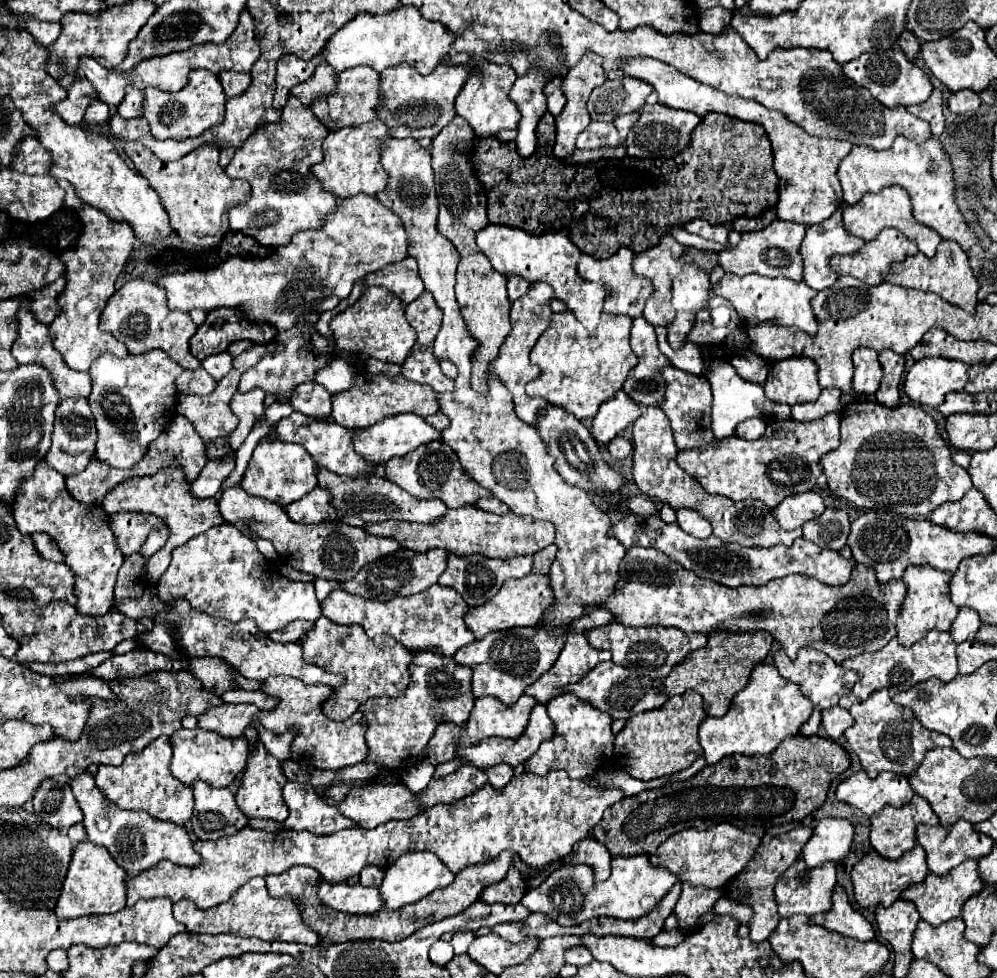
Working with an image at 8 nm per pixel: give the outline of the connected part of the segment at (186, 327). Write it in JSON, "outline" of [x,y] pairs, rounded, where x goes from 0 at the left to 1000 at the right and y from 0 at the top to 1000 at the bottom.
{"outline":[[[133,285],[113,300],[113,306],[109,306],[101,322],[101,336],[109,338],[115,347],[125,351],[125,355],[133,363],[163,357],[176,371],[186,377],[196,379],[202,375],[202,369],[190,359],[190,349],[198,338],[198,332],[192,328],[192,322],[182,318],[170,318],[165,310],[165,298],[161,298],[155,289],[147,285]]]}

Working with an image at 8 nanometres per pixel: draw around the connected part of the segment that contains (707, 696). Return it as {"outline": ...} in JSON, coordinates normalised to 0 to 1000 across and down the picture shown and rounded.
{"outline":[[[723,645],[719,649],[711,649],[709,662],[691,668],[687,676],[675,682],[673,690],[669,690],[667,694],[655,696],[655,704],[669,713],[695,704],[705,713],[705,725],[709,727],[709,731],[723,733],[729,729],[735,713],[751,698],[755,682],[769,674],[773,660],[775,651],[771,649],[771,645],[759,645],[755,649],[727,649],[727,645]]]}

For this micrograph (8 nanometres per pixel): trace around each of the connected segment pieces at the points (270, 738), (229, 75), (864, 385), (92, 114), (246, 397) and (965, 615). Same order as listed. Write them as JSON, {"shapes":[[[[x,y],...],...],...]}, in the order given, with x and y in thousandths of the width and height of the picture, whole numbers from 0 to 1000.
{"shapes":[[[[254,739],[254,741],[256,741],[256,745],[260,747],[260,756],[266,760],[266,766],[268,766],[272,772],[276,772],[280,778],[292,776],[292,760],[294,760],[294,756],[298,754],[298,747],[290,745],[290,747],[282,749],[282,752],[278,752],[278,749],[266,745],[262,739]]],[[[226,73],[226,77],[220,77],[224,85],[224,95],[228,99],[240,99],[244,97],[250,87],[252,87],[252,77],[250,75],[236,75],[236,73]]],[[[862,355],[856,361],[856,373],[858,373],[858,385],[856,385],[856,398],[860,402],[876,404],[882,398],[882,390],[886,385],[884,371],[880,367],[880,359]]],[[[93,103],[91,109],[85,116],[85,124],[89,128],[99,128],[99,126],[103,126],[107,122],[109,122],[109,109],[103,103]]],[[[256,398],[248,400],[248,402],[236,402],[236,408],[232,410],[232,418],[234,418],[234,422],[238,422],[240,435],[238,435],[236,443],[230,447],[234,461],[238,461],[242,457],[242,453],[250,445],[252,437],[256,435],[256,430],[260,426],[264,426],[264,422],[266,422],[264,408],[266,408],[266,402],[256,400]]],[[[964,621],[952,647],[958,657],[966,657],[968,653],[974,653],[980,647],[982,639],[984,635],[982,635],[980,625],[972,621]]]]}

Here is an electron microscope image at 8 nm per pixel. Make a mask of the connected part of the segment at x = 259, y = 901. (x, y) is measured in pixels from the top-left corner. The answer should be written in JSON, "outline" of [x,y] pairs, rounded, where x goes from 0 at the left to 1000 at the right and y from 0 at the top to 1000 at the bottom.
{"outline":[[[252,899],[250,903],[246,903],[246,907],[234,913],[230,921],[206,931],[202,931],[196,923],[184,919],[174,925],[174,936],[192,954],[210,954],[210,956],[234,954],[242,958],[260,958],[264,962],[298,962],[306,966],[320,966],[322,962],[322,958],[314,950],[310,950],[310,946],[304,944],[302,931],[296,925],[296,921],[278,919],[268,913],[266,899]]]}

